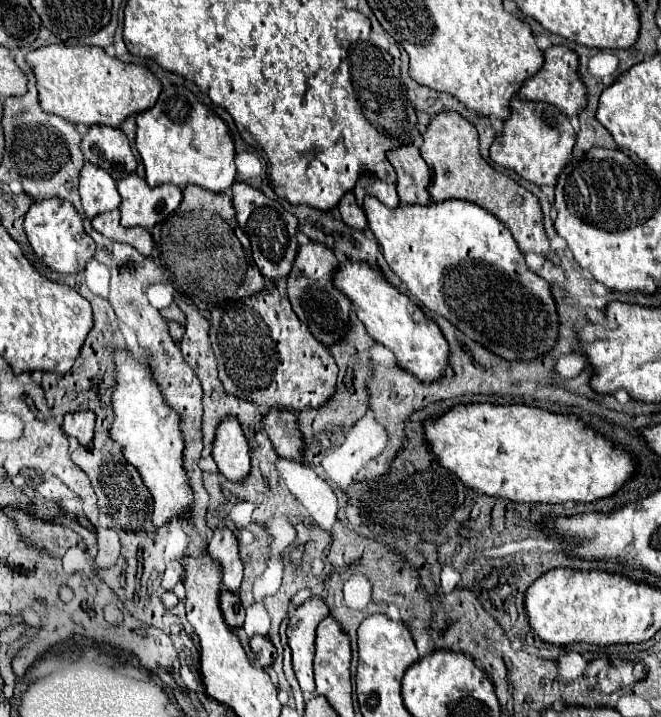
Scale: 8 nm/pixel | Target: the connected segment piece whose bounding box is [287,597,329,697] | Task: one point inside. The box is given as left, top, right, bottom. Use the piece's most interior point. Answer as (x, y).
(301, 630)

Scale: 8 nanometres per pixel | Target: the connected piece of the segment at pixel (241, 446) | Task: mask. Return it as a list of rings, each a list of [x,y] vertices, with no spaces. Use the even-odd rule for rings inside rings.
[[[225,417],[219,423],[213,459],[219,473],[229,481],[241,483],[249,475],[249,445],[235,417]]]

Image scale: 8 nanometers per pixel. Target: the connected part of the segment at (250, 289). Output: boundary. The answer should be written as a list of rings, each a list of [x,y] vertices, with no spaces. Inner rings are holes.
[[[249,267],[249,271],[245,271],[245,279],[241,279],[241,299],[265,289],[265,279],[261,277],[261,273],[257,269],[255,271],[253,269],[255,267]]]

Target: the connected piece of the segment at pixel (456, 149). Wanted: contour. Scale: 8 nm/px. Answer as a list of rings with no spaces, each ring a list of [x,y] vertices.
[[[441,111],[437,113],[425,131],[425,141],[421,145],[421,157],[429,165],[431,181],[429,181],[429,195],[433,201],[445,199],[465,199],[475,205],[481,205],[489,213],[493,213],[513,235],[519,249],[535,251],[549,259],[551,263],[559,263],[557,253],[551,251],[547,245],[547,235],[543,231],[543,215],[537,197],[523,189],[517,181],[509,175],[495,171],[481,155],[479,155],[479,137],[477,129],[463,119],[455,111]]]

